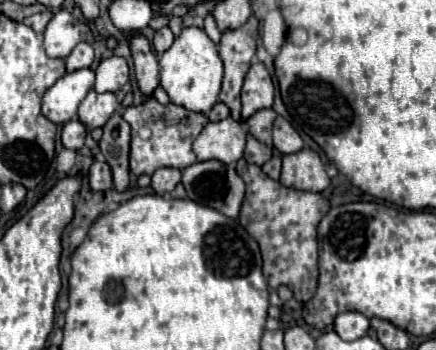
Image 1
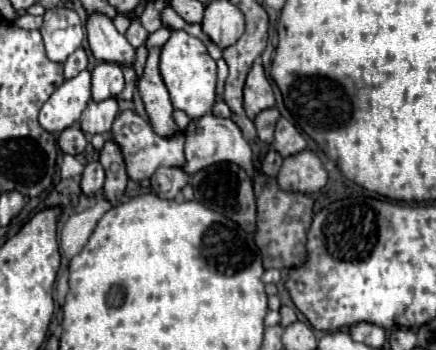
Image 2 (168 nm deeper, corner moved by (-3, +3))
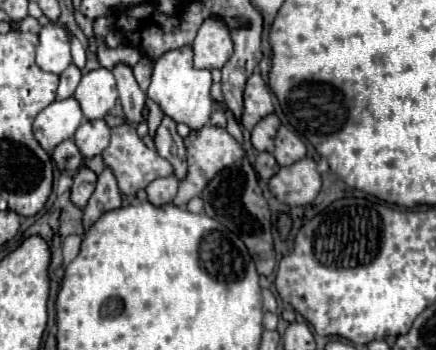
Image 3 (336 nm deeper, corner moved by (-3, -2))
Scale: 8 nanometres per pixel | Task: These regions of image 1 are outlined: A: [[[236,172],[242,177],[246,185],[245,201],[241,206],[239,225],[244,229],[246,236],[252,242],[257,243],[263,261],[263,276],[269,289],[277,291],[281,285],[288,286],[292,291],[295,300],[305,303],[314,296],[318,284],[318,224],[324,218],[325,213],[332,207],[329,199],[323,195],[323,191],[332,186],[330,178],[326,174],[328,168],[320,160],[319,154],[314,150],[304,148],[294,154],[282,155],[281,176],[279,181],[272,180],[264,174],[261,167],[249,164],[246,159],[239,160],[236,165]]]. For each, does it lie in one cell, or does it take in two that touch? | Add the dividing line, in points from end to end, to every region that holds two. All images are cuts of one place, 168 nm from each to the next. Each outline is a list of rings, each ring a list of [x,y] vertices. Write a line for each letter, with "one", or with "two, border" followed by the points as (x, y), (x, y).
A: two, border (278, 181), (285, 186), (294, 187), (298, 190), (322, 193)

